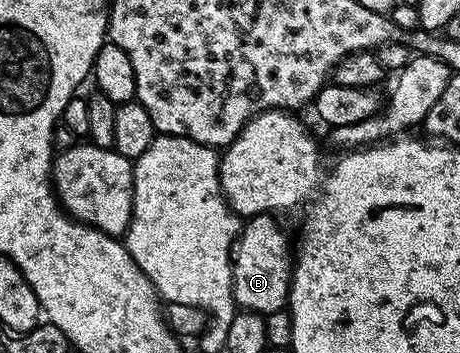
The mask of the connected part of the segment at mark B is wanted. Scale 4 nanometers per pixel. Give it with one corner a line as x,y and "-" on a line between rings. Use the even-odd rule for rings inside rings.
253,214
241,225
240,236
236,240
232,255
232,295
240,310
252,310
256,314
277,314
285,309
292,291
292,268
294,246
288,243
288,234
276,223
277,215

